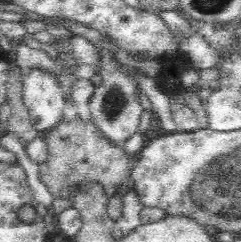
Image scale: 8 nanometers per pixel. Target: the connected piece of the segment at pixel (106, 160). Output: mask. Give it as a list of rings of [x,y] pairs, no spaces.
[[[77,116],[69,122],[60,121],[55,128],[43,134],[45,138],[49,159],[38,167],[40,180],[48,187],[53,197],[69,197],[75,183],[96,181],[103,186],[108,197],[113,197],[117,189],[125,191],[129,174],[136,161],[137,154],[125,154],[123,148],[113,146],[97,126],[92,123],[85,124]]]

